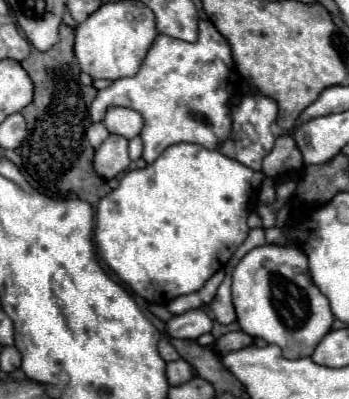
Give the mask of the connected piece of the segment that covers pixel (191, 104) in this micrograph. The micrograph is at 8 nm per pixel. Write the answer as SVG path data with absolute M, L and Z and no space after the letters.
M199 21L199 39L195 43L159 35L135 77L115 79L109 87L97 91L89 117L97 123L103 119L105 109L113 105L135 109L145 121L143 159L147 163L153 163L175 143L197 143L217 149L231 135L229 99L235 95L237 83L239 73L227 39L211 21Z

